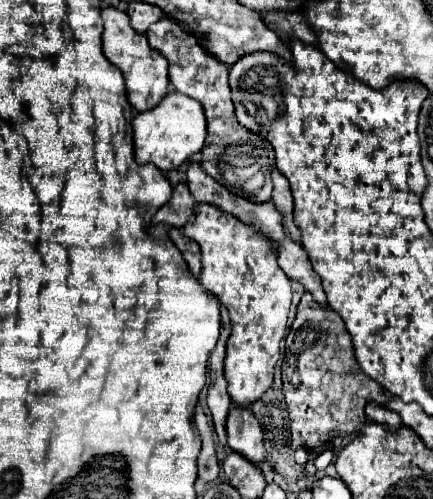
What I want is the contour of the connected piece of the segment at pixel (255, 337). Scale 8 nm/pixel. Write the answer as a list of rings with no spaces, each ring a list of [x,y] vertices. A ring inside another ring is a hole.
[[[196,204],[194,214],[194,224],[186,224],[182,232],[202,248],[200,284],[216,294],[230,312],[232,334],[226,346],[224,374],[232,402],[244,408],[258,400],[274,380],[280,340],[284,338],[292,304],[292,286],[288,276],[278,268],[276,250],[268,236],[260,236],[256,228],[248,228],[234,214],[212,204]]]

